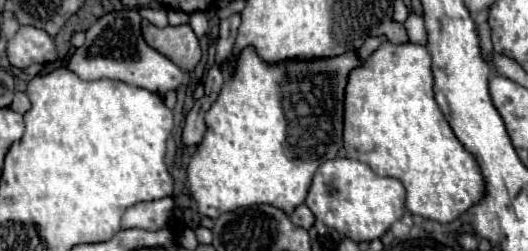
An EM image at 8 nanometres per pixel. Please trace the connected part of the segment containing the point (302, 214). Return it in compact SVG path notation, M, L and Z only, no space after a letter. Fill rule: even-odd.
M301 204L301 206L297 206L293 210L291 222L295 222L295 226L303 226L305 230L309 230L313 226L313 222L315 222L315 216L313 216L313 212L305 204Z

